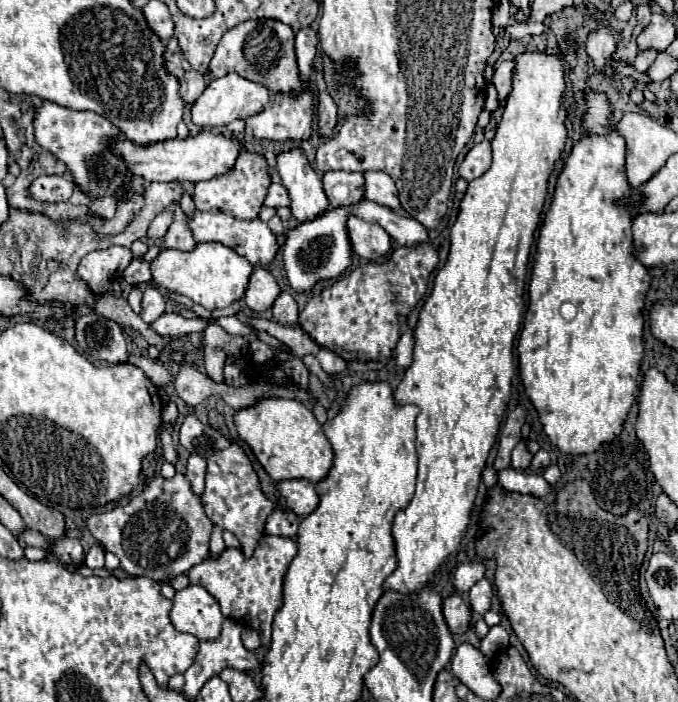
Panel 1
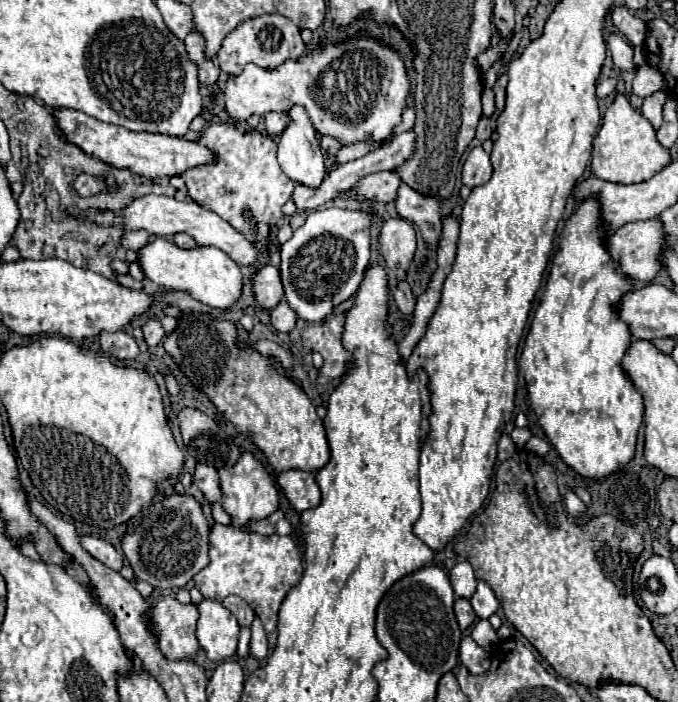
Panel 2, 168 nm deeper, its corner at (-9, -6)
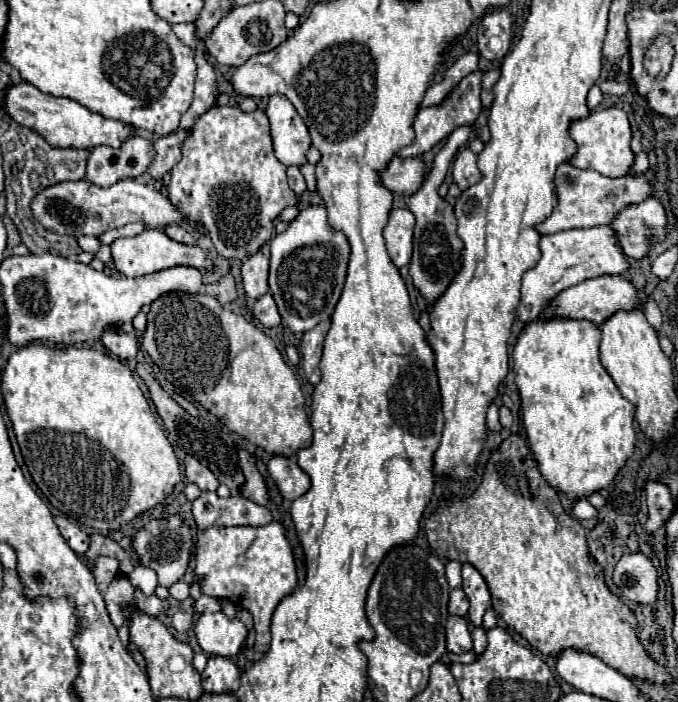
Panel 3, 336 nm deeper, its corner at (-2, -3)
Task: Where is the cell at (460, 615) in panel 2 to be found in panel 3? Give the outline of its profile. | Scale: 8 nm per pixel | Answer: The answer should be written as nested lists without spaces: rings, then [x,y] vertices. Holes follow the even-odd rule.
[[[461,587],[451,589],[451,595],[449,595],[449,615],[465,617],[467,611],[469,611],[469,599],[467,599],[465,591]]]

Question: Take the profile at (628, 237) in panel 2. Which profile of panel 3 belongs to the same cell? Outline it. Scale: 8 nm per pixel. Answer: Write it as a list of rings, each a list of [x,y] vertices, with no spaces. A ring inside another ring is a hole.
[[[591,227],[591,229],[569,229],[563,233],[555,233],[551,237],[541,237],[539,241],[541,259],[535,267],[531,267],[523,275],[521,285],[521,301],[515,309],[515,315],[523,323],[535,321],[545,305],[563,289],[577,285],[591,277],[601,275],[619,275],[629,269],[629,263],[615,241],[615,231],[609,227]]]

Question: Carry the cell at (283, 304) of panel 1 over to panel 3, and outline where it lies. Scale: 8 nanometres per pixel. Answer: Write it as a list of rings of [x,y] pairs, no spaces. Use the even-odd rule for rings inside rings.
[[[265,293],[263,297],[259,297],[253,305],[253,317],[265,325],[265,327],[277,327],[281,325],[281,317],[279,317],[279,311],[277,311],[277,305],[271,297],[271,293]]]

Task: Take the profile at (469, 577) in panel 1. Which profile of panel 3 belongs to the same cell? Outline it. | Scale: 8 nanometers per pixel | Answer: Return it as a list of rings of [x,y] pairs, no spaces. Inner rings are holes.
[[[447,561],[447,579],[451,587],[459,587],[461,585],[461,563],[459,561]]]

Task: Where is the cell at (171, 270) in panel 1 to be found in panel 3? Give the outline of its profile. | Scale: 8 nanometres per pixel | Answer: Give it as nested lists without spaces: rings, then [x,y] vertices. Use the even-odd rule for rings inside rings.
[[[151,227],[135,237],[115,239],[111,243],[111,257],[115,269],[125,277],[141,277],[147,273],[155,273],[159,269],[167,269],[171,265],[199,265],[199,269],[207,269],[207,271],[213,269],[213,261],[203,249],[199,249],[197,245],[191,247],[191,245],[177,243],[169,239],[161,229],[151,229]]]

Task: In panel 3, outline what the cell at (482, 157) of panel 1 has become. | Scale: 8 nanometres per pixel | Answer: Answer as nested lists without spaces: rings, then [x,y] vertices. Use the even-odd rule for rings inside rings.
[[[469,147],[459,149],[459,153],[455,155],[451,173],[453,173],[453,181],[457,183],[457,187],[461,191],[475,185],[479,181],[479,177],[481,177],[481,171],[477,167],[477,155]]]

